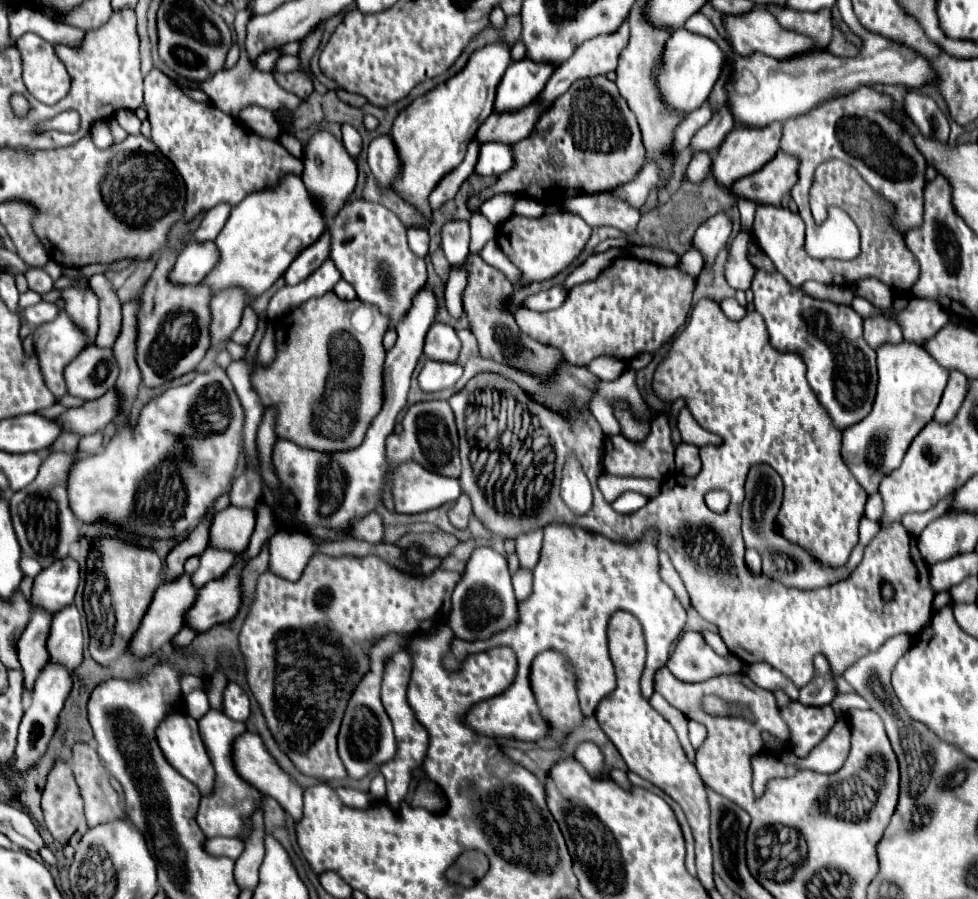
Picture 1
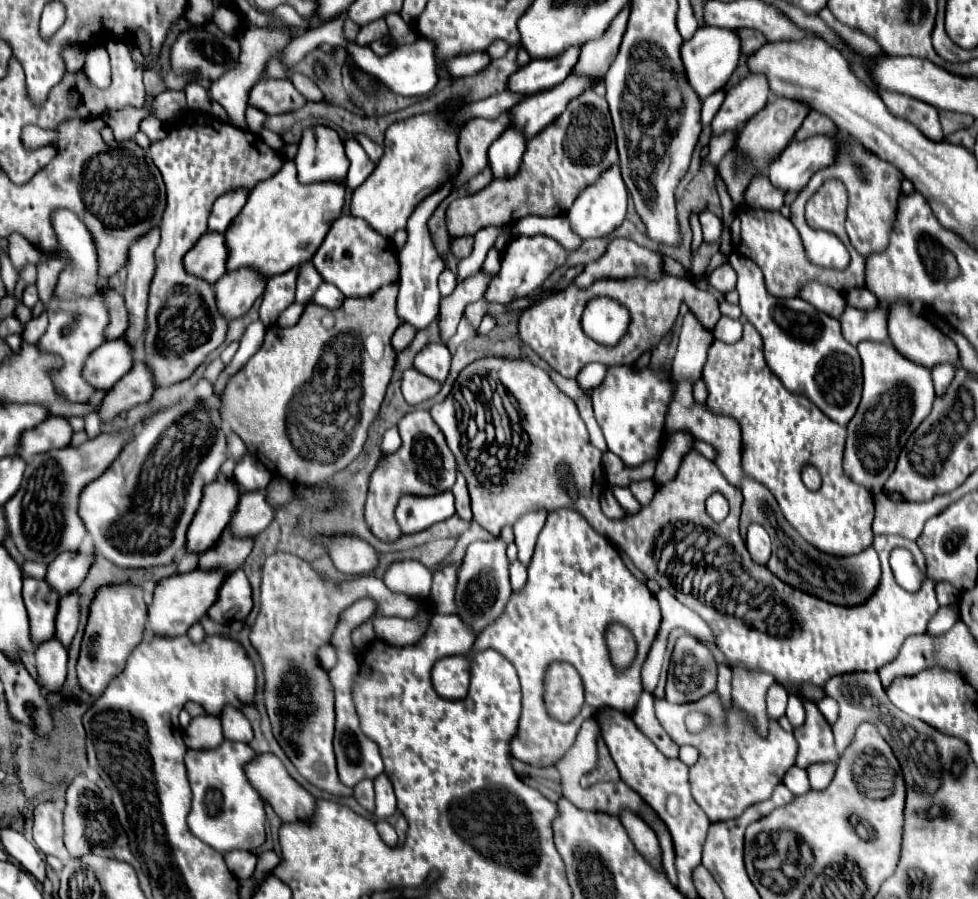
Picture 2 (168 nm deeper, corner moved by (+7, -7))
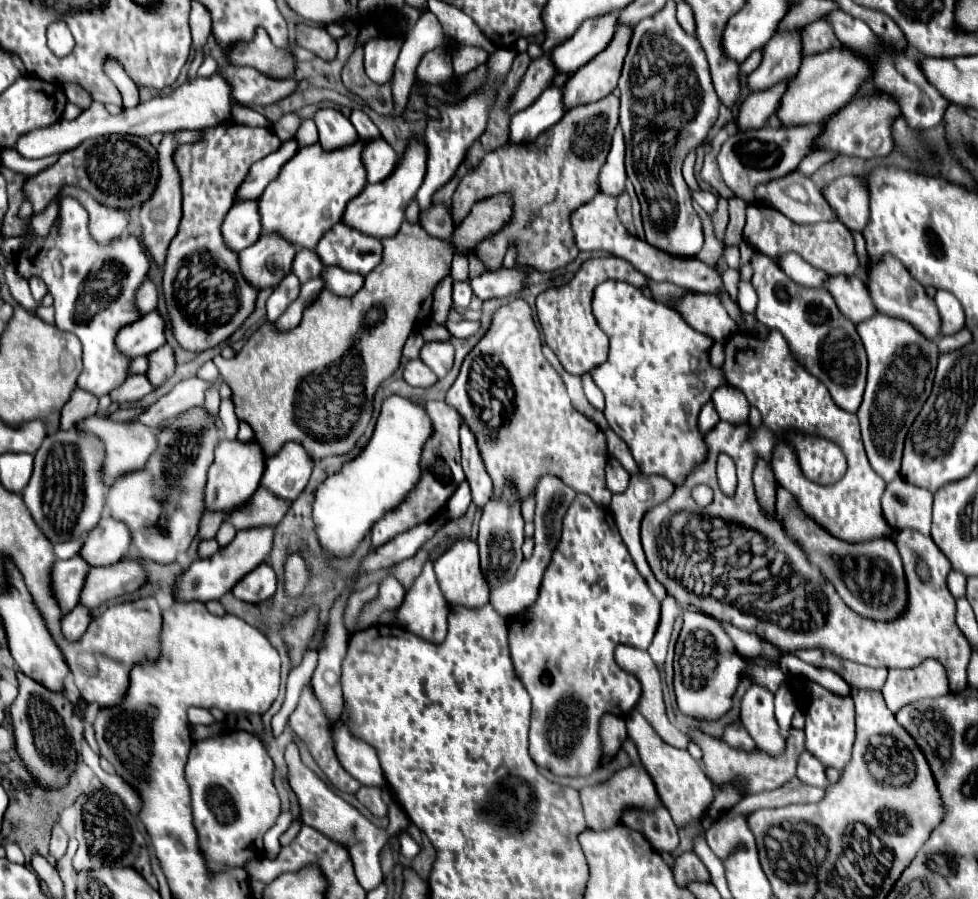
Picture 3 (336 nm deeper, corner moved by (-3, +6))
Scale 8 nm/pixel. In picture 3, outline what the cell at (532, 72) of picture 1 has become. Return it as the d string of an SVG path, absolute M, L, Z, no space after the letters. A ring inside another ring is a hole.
M605 14L599 18L589 18L579 26L579 30L567 38L563 44L555 46L551 58L561 72L575 72L593 60L599 52L607 48L615 34L619 14Z

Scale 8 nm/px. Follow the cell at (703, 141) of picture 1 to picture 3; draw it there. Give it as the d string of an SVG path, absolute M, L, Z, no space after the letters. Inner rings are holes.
M779 30L763 48L761 66L749 74L749 88L765 90L767 86L795 76L799 72L803 58L801 48L801 30Z

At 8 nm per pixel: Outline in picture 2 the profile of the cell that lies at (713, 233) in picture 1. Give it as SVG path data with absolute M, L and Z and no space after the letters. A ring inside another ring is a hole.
M703 211L699 215L699 221L701 221L701 227L703 227L705 243L719 243L721 241L721 231L723 231L723 221L711 211Z

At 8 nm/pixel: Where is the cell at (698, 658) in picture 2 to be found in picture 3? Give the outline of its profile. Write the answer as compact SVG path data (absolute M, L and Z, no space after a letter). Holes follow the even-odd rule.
M685 612L683 628L675 644L675 696L679 710L693 720L719 720L731 708L741 676L749 676L751 682L767 686L767 690L773 694L785 682L785 672L779 666L761 668L747 664L747 660L735 650L731 638L715 618L699 612Z

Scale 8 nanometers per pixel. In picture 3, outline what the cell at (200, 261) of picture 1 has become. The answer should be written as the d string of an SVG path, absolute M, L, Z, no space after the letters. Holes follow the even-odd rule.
M239 200L233 204L223 222L223 238L231 250L241 252L243 248L257 242L261 236L259 206L257 200Z

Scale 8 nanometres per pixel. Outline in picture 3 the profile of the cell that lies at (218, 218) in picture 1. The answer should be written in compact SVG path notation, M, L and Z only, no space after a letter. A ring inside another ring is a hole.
M291 138L291 140L283 142L283 146L281 146L279 150L271 152L267 158L255 162L255 164L251 166L251 170L249 170L249 174L247 174L247 178L245 178L245 182L241 184L241 188L239 188L239 192L237 192L237 200L259 198L259 194L263 194L263 190L267 188L267 184L277 178L277 174L279 174L279 170L283 168L283 164L289 162L289 160L295 156L297 150L299 150L297 140Z

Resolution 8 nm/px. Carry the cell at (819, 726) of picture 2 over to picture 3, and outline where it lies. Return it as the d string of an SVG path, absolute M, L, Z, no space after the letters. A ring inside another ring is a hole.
M811 684L811 706L805 712L805 748L823 762L823 766L833 766L843 770L851 760L851 748L855 742L855 706L851 696L837 696L823 686Z

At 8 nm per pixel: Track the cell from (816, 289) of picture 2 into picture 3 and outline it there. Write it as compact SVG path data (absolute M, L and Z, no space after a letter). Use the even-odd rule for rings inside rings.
M783 254L783 258L779 258L777 266L793 280L799 282L803 286L817 286L823 288L825 280L829 278L823 270L813 268L811 264L803 262L803 258L799 258L799 254Z

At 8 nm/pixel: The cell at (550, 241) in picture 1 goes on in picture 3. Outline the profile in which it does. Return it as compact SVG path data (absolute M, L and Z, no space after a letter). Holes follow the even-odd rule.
M515 266L515 268L499 268L493 272L483 272L481 276L475 276L469 280L469 286L473 294L479 300L493 300L493 298L507 298L517 294L523 288L523 276L527 274L527 268Z

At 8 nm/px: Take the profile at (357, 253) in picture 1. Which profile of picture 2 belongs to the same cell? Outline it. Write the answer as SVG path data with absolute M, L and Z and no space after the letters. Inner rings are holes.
M341 215L333 221L327 237L313 255L313 265L327 283L339 287L345 297L367 299L387 283L399 283L399 259L397 247L391 239L377 235L369 223L353 215Z

